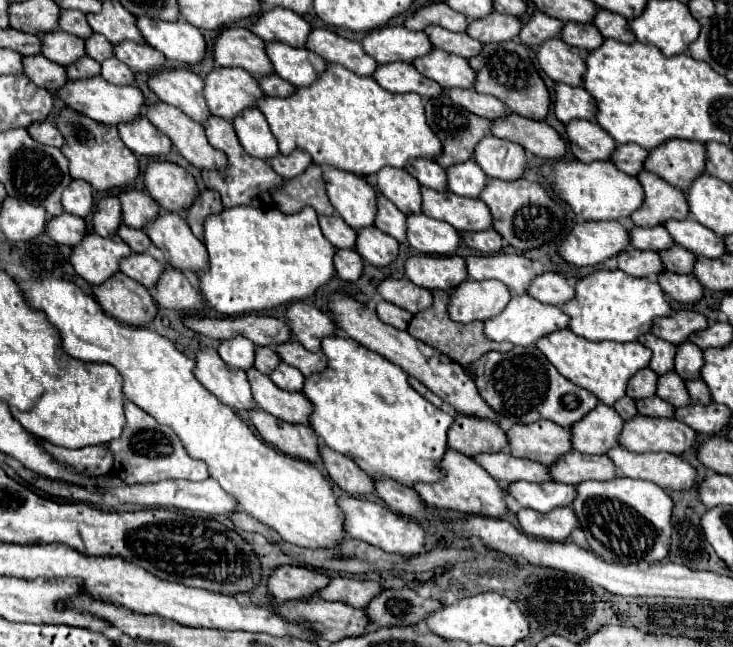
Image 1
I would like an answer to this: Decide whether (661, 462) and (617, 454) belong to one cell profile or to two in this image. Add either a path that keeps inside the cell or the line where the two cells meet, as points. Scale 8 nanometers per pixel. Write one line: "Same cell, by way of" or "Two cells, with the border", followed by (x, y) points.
Same cell, by way of (647, 458)

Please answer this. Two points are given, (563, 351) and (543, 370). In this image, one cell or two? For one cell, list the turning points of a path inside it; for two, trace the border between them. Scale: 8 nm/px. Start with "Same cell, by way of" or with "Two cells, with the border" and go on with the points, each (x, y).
Two cells, with the border (536, 345), (538, 350), (546, 356), (562, 376), (565, 376), (576, 386), (592, 392), (598, 398), (599, 403)

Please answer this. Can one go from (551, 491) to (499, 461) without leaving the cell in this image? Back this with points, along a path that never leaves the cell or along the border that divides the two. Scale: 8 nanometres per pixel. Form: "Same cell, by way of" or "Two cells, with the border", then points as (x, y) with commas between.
Two cells, with the border (504, 484), (510, 482), (517, 482), (518, 480), (525, 480), (526, 482), (533, 483), (544, 483), (551, 481)

